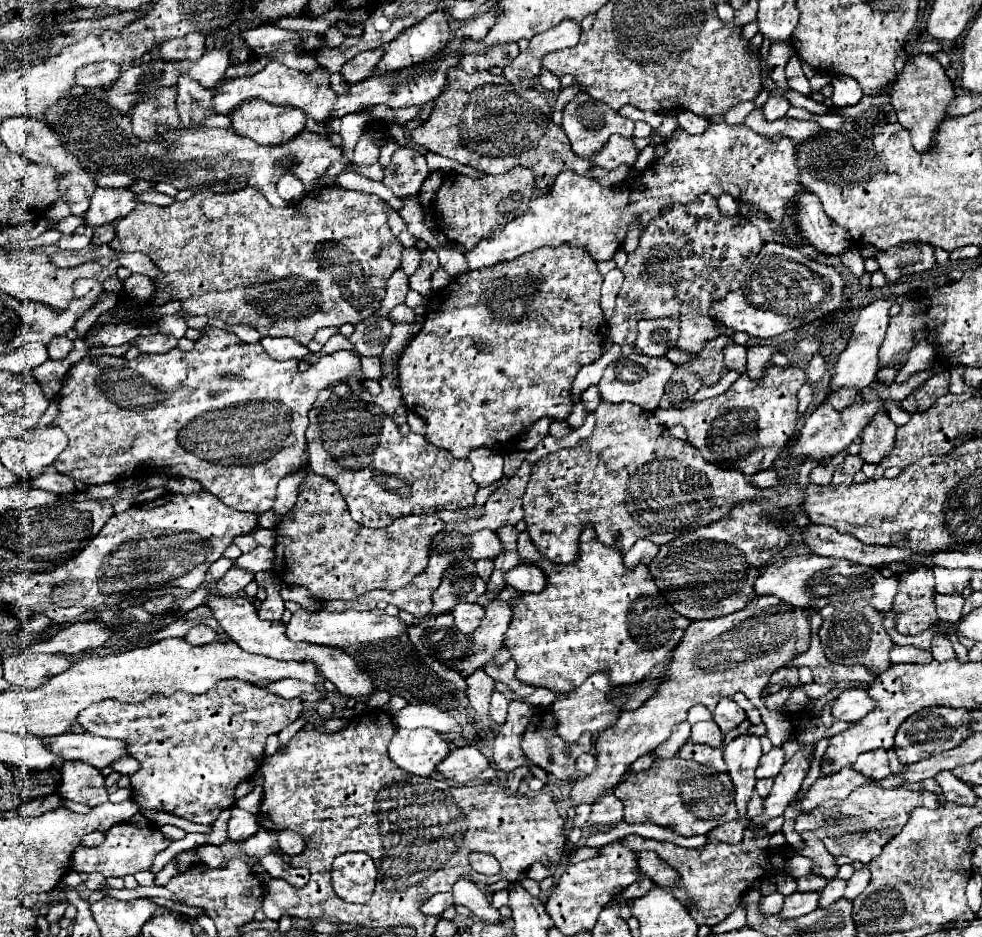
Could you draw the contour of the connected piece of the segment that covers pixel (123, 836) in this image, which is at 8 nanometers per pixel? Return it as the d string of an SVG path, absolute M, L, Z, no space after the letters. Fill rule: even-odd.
M120 822L120 824L114 824L106 832L104 844L96 846L96 848L78 846L76 854L72 854L72 870L86 872L86 874L96 870L104 876L124 878L126 874L136 874L136 872L148 870L156 855L165 850L170 843L171 840L166 838L162 832L158 832L158 828L140 827L130 824L130 822Z

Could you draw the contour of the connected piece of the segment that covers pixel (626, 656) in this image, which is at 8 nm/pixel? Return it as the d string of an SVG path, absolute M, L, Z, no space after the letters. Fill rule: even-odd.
M584 526L580 534L578 560L574 564L554 564L544 554L536 550L528 532L520 532L518 554L522 560L542 568L548 584L540 594L522 594L520 600L512 602L512 620L506 632L504 646L516 662L516 678L524 684L550 688L558 694L566 694L580 686L594 672L608 672L616 684L632 684L644 678L652 666L662 662L668 652L672 652L690 626L690 620L680 616L660 594L654 584L648 566L640 564L636 568L624 566L624 556L618 548L604 546L594 532L594 526Z

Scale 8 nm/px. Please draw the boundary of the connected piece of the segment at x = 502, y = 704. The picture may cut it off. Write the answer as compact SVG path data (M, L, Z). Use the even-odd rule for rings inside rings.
M500 692L492 694L492 704L490 704L490 718L502 724L506 720L506 710L508 710L508 698Z

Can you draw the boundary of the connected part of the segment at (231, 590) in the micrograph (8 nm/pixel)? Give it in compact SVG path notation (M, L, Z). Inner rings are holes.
M232 566L218 582L216 582L216 588L220 594L224 596L232 596L232 594L238 594L242 592L250 582L254 580L254 574L252 572L246 572L238 566Z

